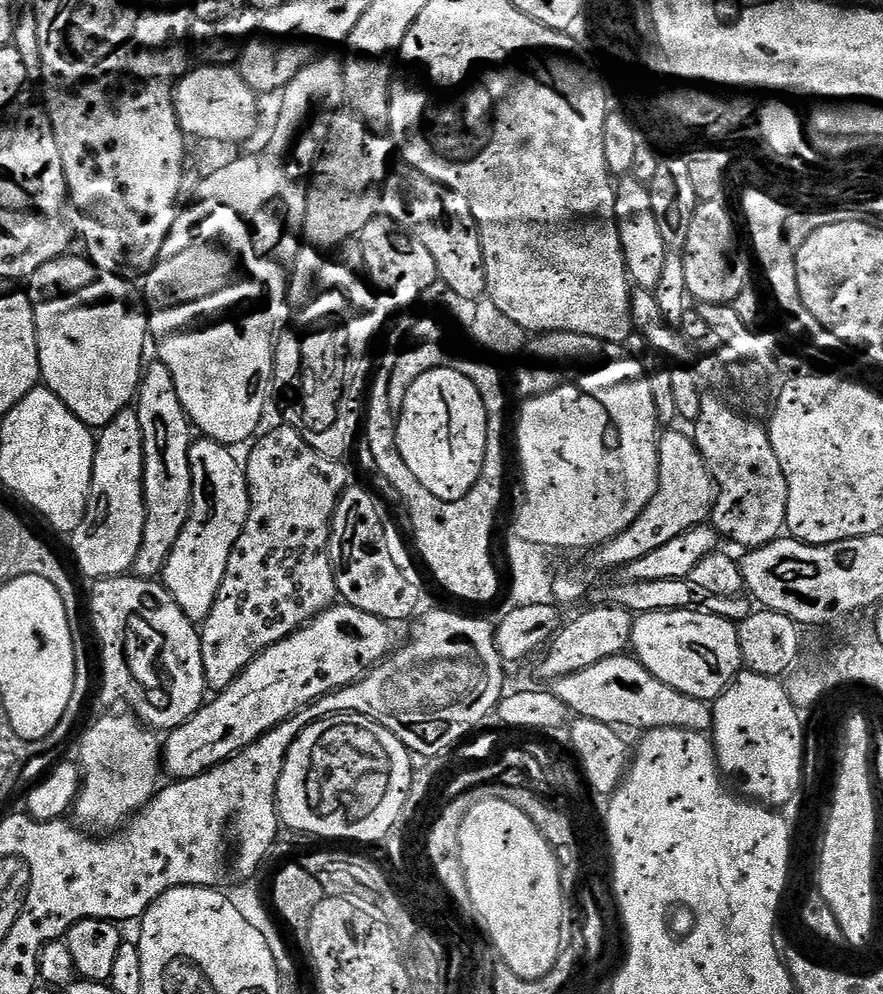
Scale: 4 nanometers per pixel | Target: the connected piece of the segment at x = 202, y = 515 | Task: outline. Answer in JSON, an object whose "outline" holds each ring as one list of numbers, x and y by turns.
{"outline":[[200,438,193,443,190,450,190,462,192,463,192,511,188,514,188,521,178,534,178,538,172,547,172,553,168,555,168,561,162,569,162,583,168,589,168,593,182,606,186,618,193,622,203,622,210,614,214,602,218,598,218,590,222,586,222,578,226,574,226,566,230,562,230,554,234,550,234,542,244,532,248,511,252,505,252,499,248,493,248,473,245,465,236,461,236,456,227,444,219,444,216,440]]}

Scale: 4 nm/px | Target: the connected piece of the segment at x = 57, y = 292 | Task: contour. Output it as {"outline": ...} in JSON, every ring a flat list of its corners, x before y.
{"outline":[[72,255,46,262,30,277,40,375,82,423,99,430,137,399,146,367,144,347,150,344,148,314,125,277,103,272,83,255]]}

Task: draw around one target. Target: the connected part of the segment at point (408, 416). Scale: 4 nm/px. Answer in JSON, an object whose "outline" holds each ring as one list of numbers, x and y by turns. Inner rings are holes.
{"outline":[[454,366,422,374,406,391,394,443,414,478,443,500,461,500,470,494,482,474,490,429,487,410,478,388]]}

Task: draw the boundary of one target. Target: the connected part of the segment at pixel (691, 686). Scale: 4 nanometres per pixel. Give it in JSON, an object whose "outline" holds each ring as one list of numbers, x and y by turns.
{"outline":[[683,608,673,612,641,612,632,623,631,651,658,682,674,686,690,698,714,702,742,671,740,630,711,610]]}

